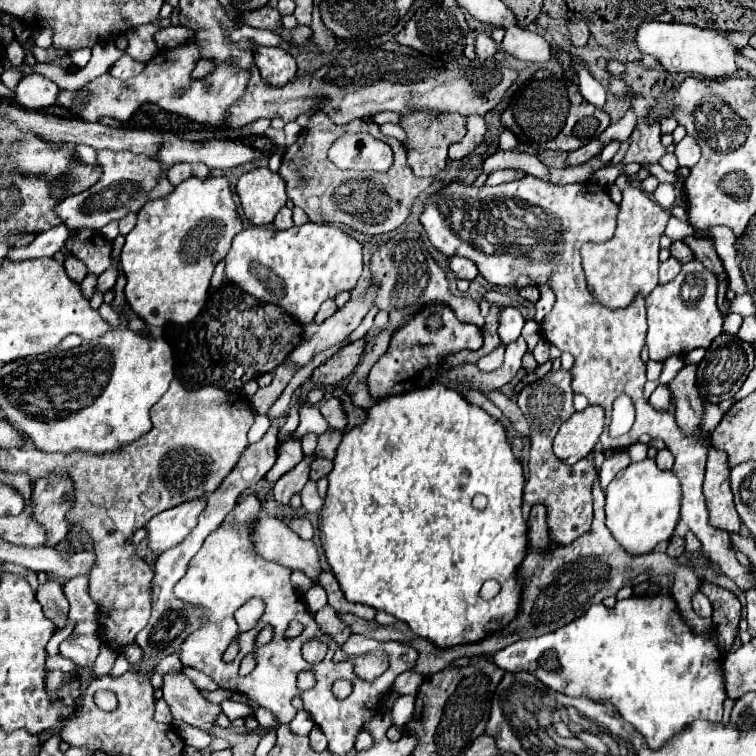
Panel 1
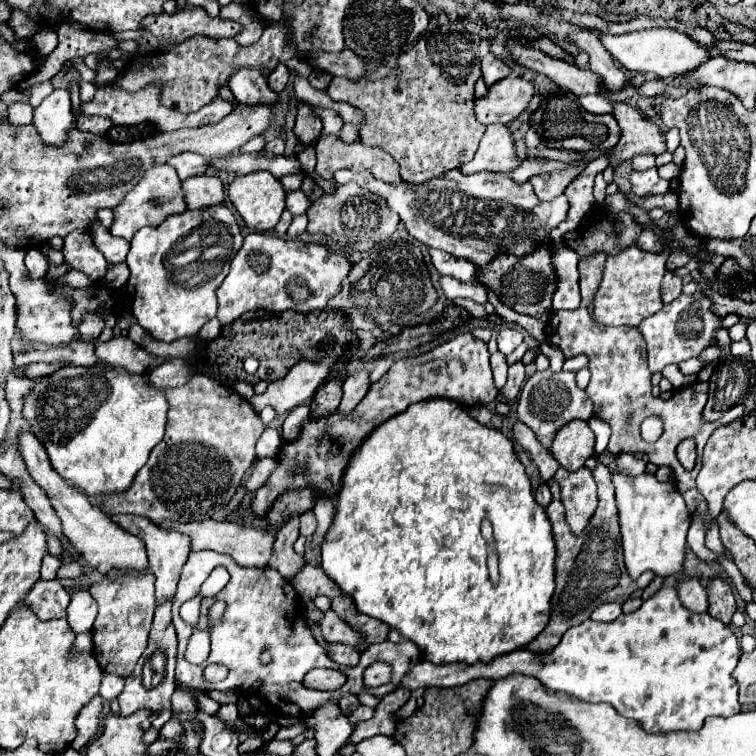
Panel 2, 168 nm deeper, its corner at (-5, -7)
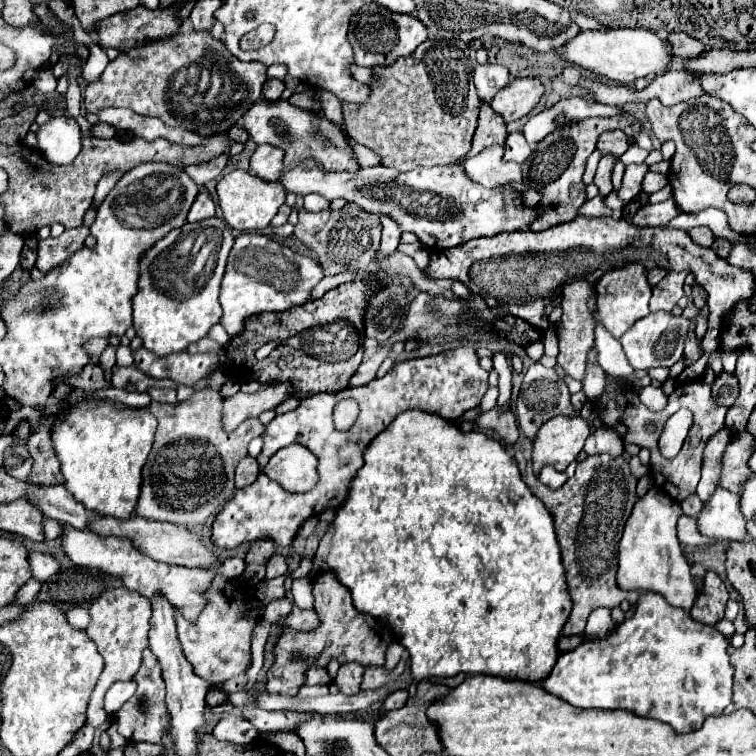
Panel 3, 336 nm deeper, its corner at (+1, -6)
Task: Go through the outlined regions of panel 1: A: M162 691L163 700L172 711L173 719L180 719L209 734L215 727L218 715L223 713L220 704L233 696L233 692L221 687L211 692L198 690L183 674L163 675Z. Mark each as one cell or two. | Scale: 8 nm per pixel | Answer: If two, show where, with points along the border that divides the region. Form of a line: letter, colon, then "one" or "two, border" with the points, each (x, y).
A: two, border (199, 690), (205, 698), (219, 705)

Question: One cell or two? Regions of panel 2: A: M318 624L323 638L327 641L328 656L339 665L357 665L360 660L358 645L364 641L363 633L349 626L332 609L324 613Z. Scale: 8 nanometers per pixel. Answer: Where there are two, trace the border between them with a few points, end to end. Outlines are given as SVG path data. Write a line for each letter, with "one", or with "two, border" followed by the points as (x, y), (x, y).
A: two, border (327, 643), (339, 641), (357, 647)

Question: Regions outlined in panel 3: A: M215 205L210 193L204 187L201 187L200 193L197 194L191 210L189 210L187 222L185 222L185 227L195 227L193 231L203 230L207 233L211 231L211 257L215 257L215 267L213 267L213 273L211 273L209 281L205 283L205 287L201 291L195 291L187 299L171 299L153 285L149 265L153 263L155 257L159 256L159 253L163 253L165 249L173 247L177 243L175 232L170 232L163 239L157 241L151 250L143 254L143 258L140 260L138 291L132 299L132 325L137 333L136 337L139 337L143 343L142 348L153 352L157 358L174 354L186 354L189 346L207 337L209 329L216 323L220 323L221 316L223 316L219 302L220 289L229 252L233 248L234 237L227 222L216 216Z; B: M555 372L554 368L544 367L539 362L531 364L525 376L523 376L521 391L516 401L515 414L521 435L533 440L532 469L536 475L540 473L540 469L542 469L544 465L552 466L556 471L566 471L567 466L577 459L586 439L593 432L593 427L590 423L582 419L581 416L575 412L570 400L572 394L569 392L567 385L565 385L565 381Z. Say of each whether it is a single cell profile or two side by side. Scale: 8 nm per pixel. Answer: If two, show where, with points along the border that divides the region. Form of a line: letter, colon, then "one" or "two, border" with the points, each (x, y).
A: two, border (215, 216), (192, 223), (187, 222)
B: two, border (576, 415), (552, 416), (536, 431), (533, 440)

